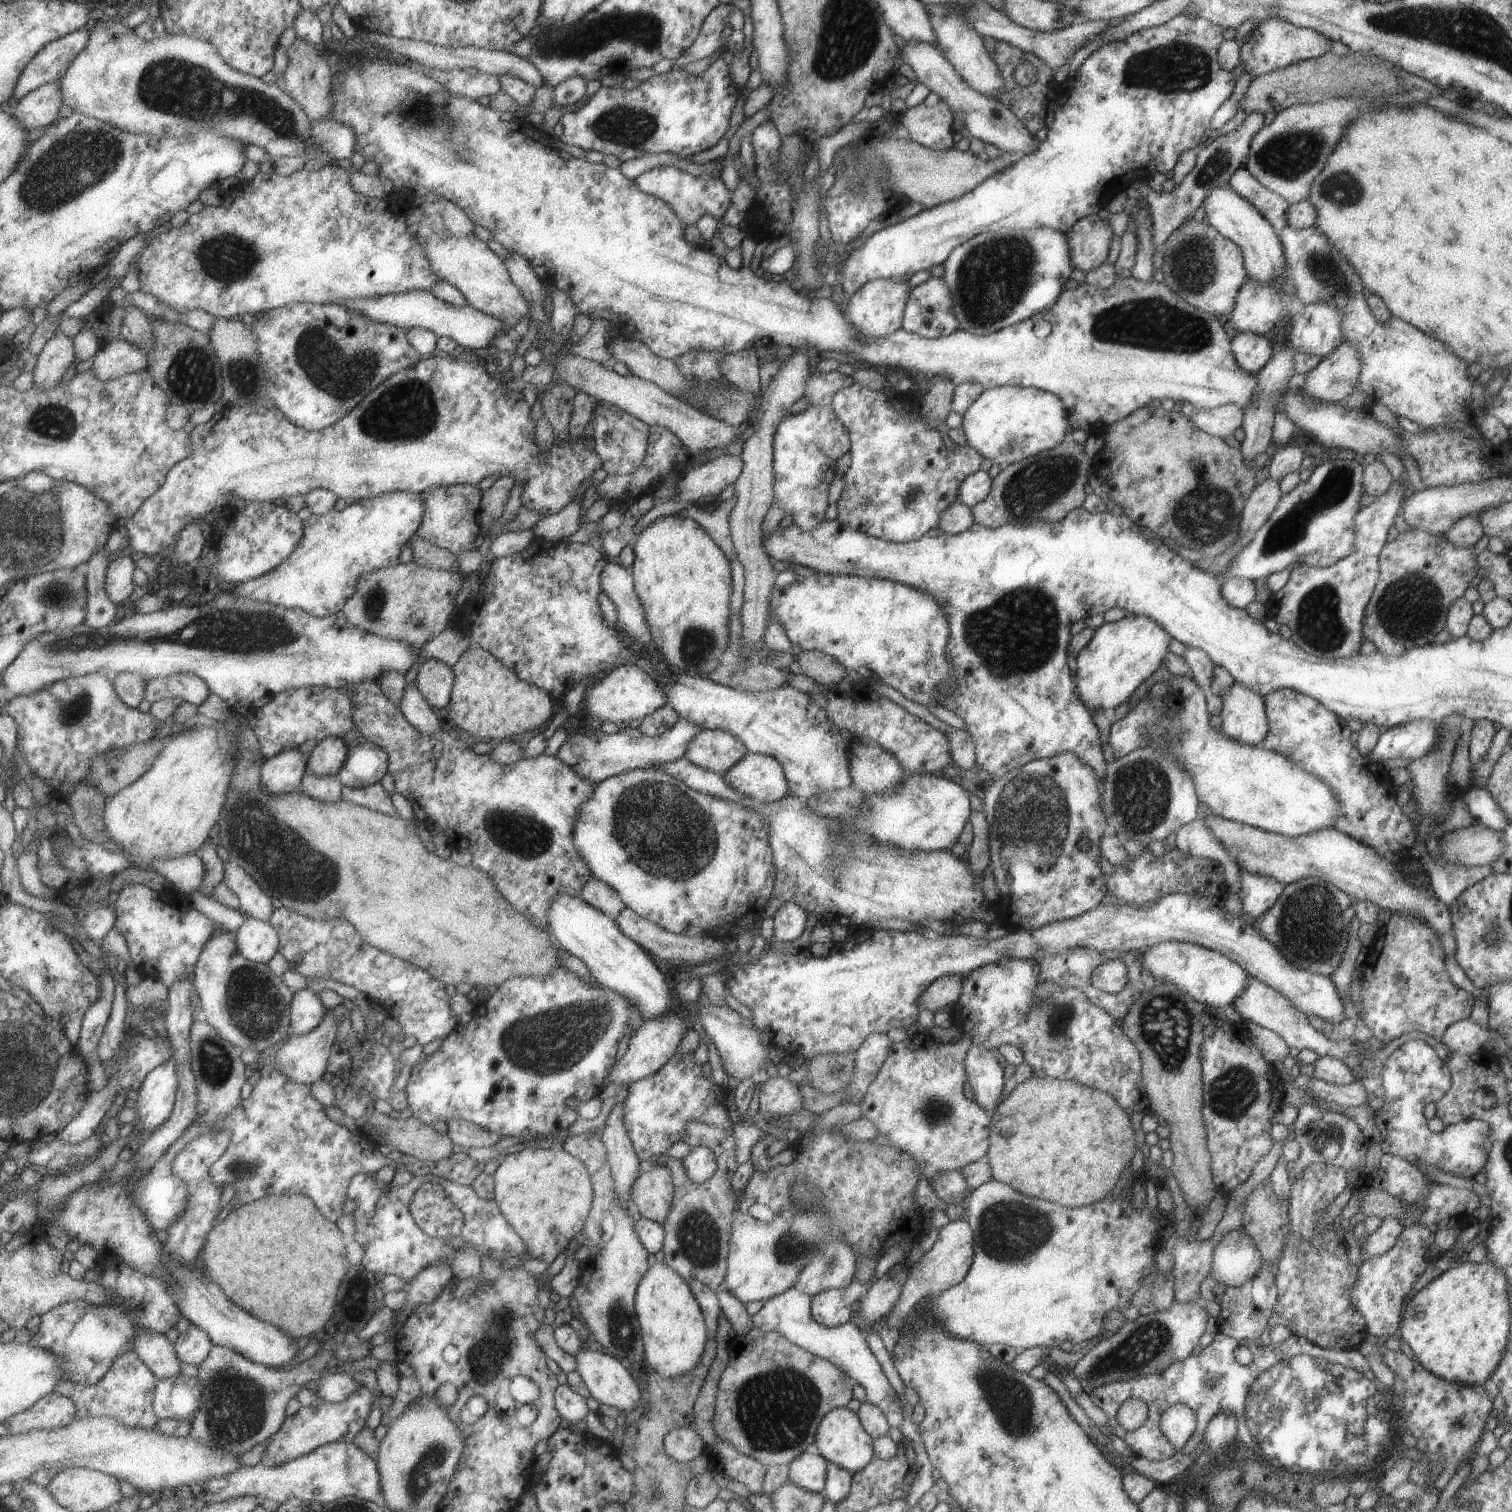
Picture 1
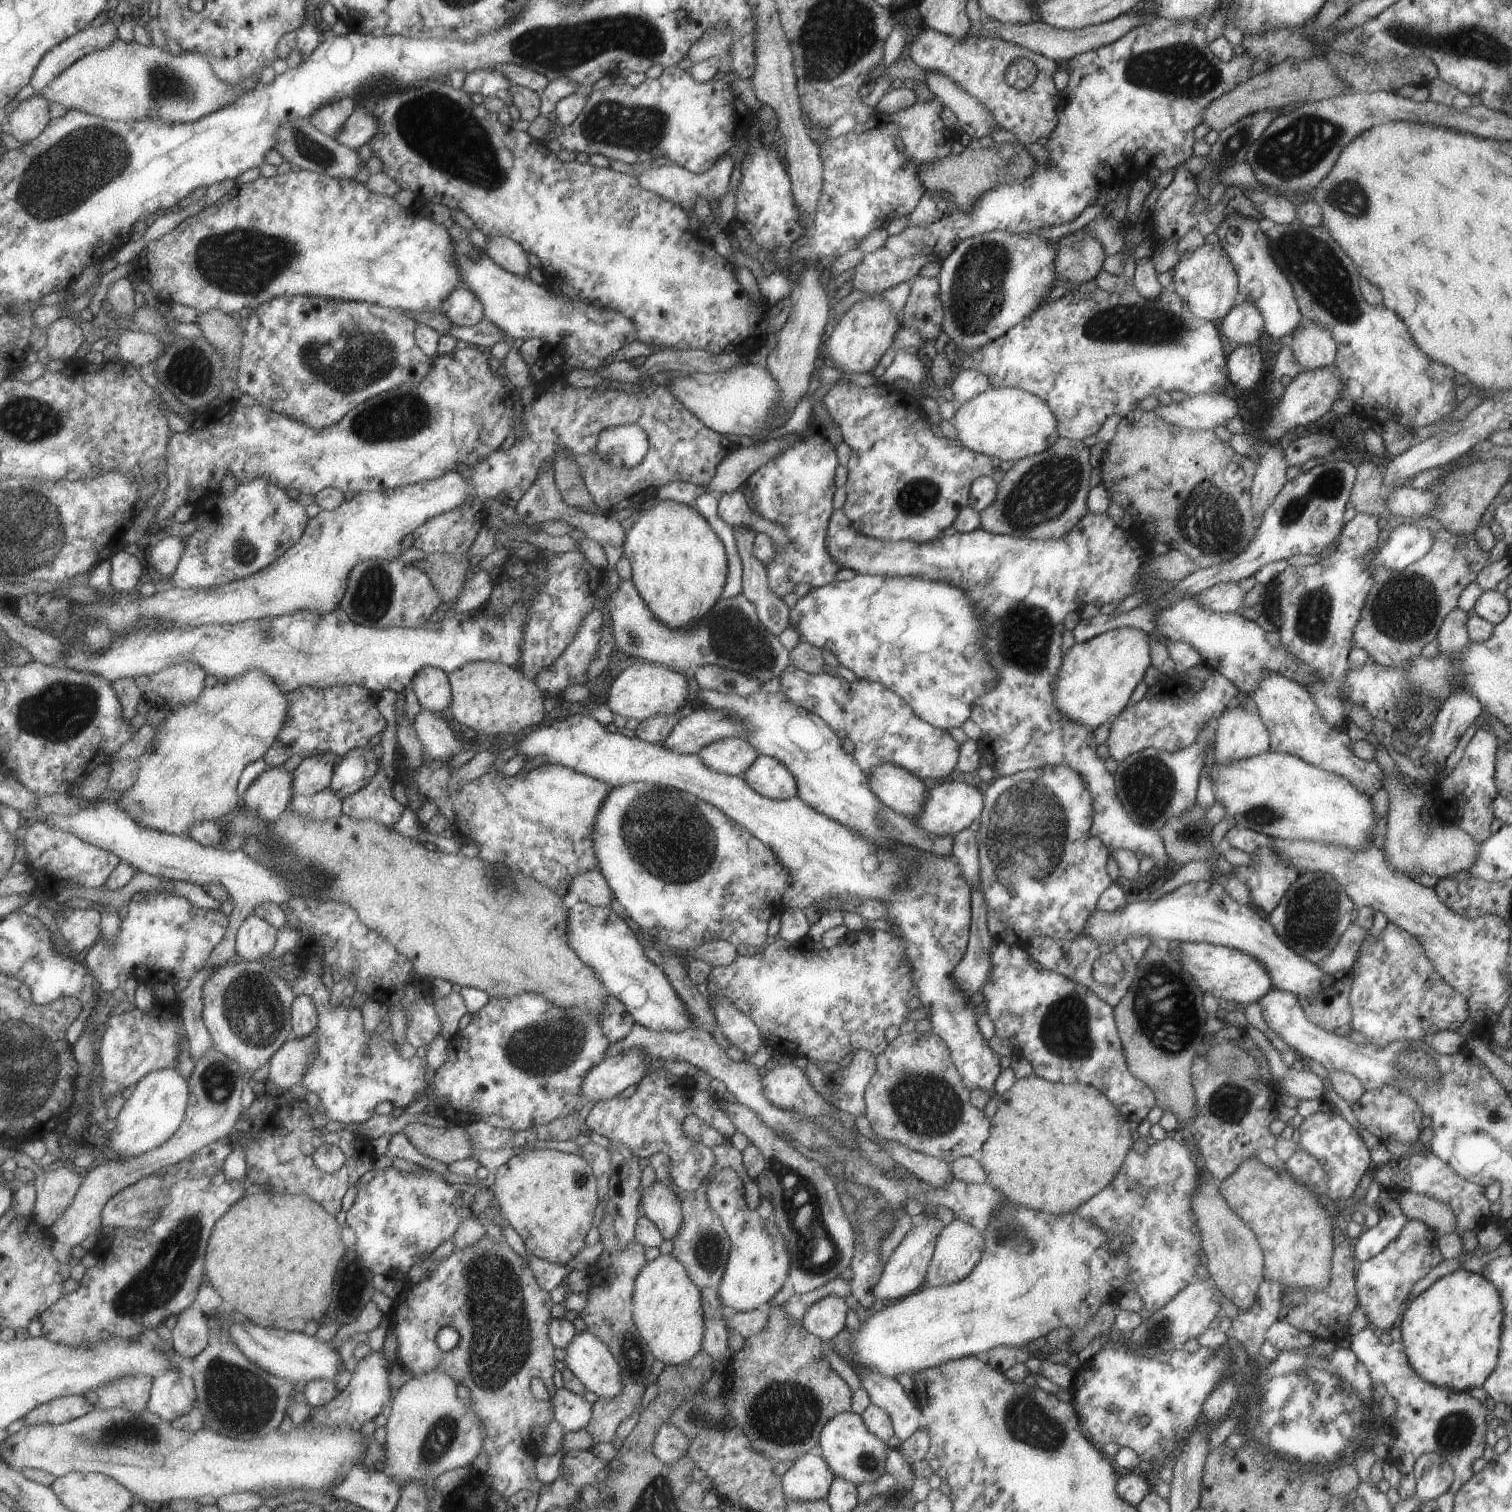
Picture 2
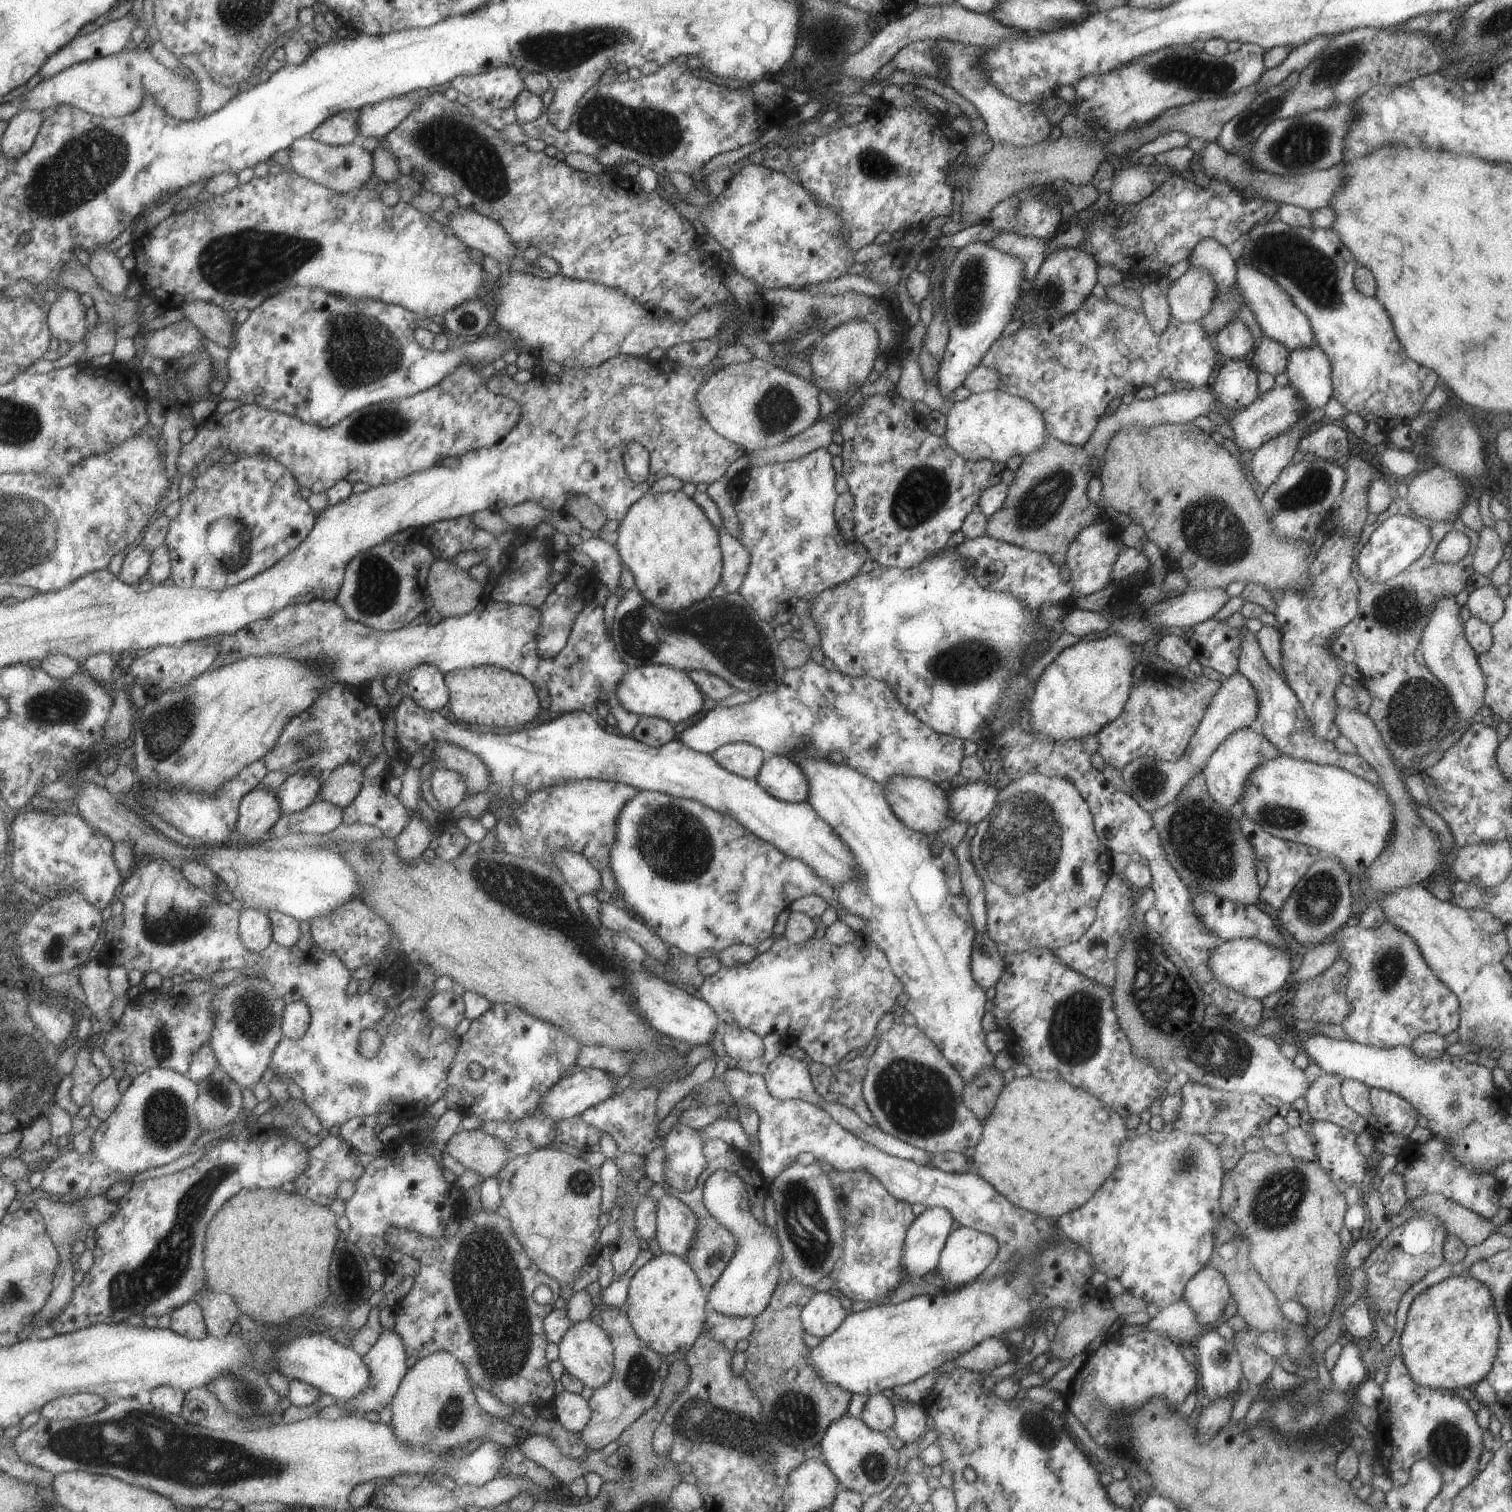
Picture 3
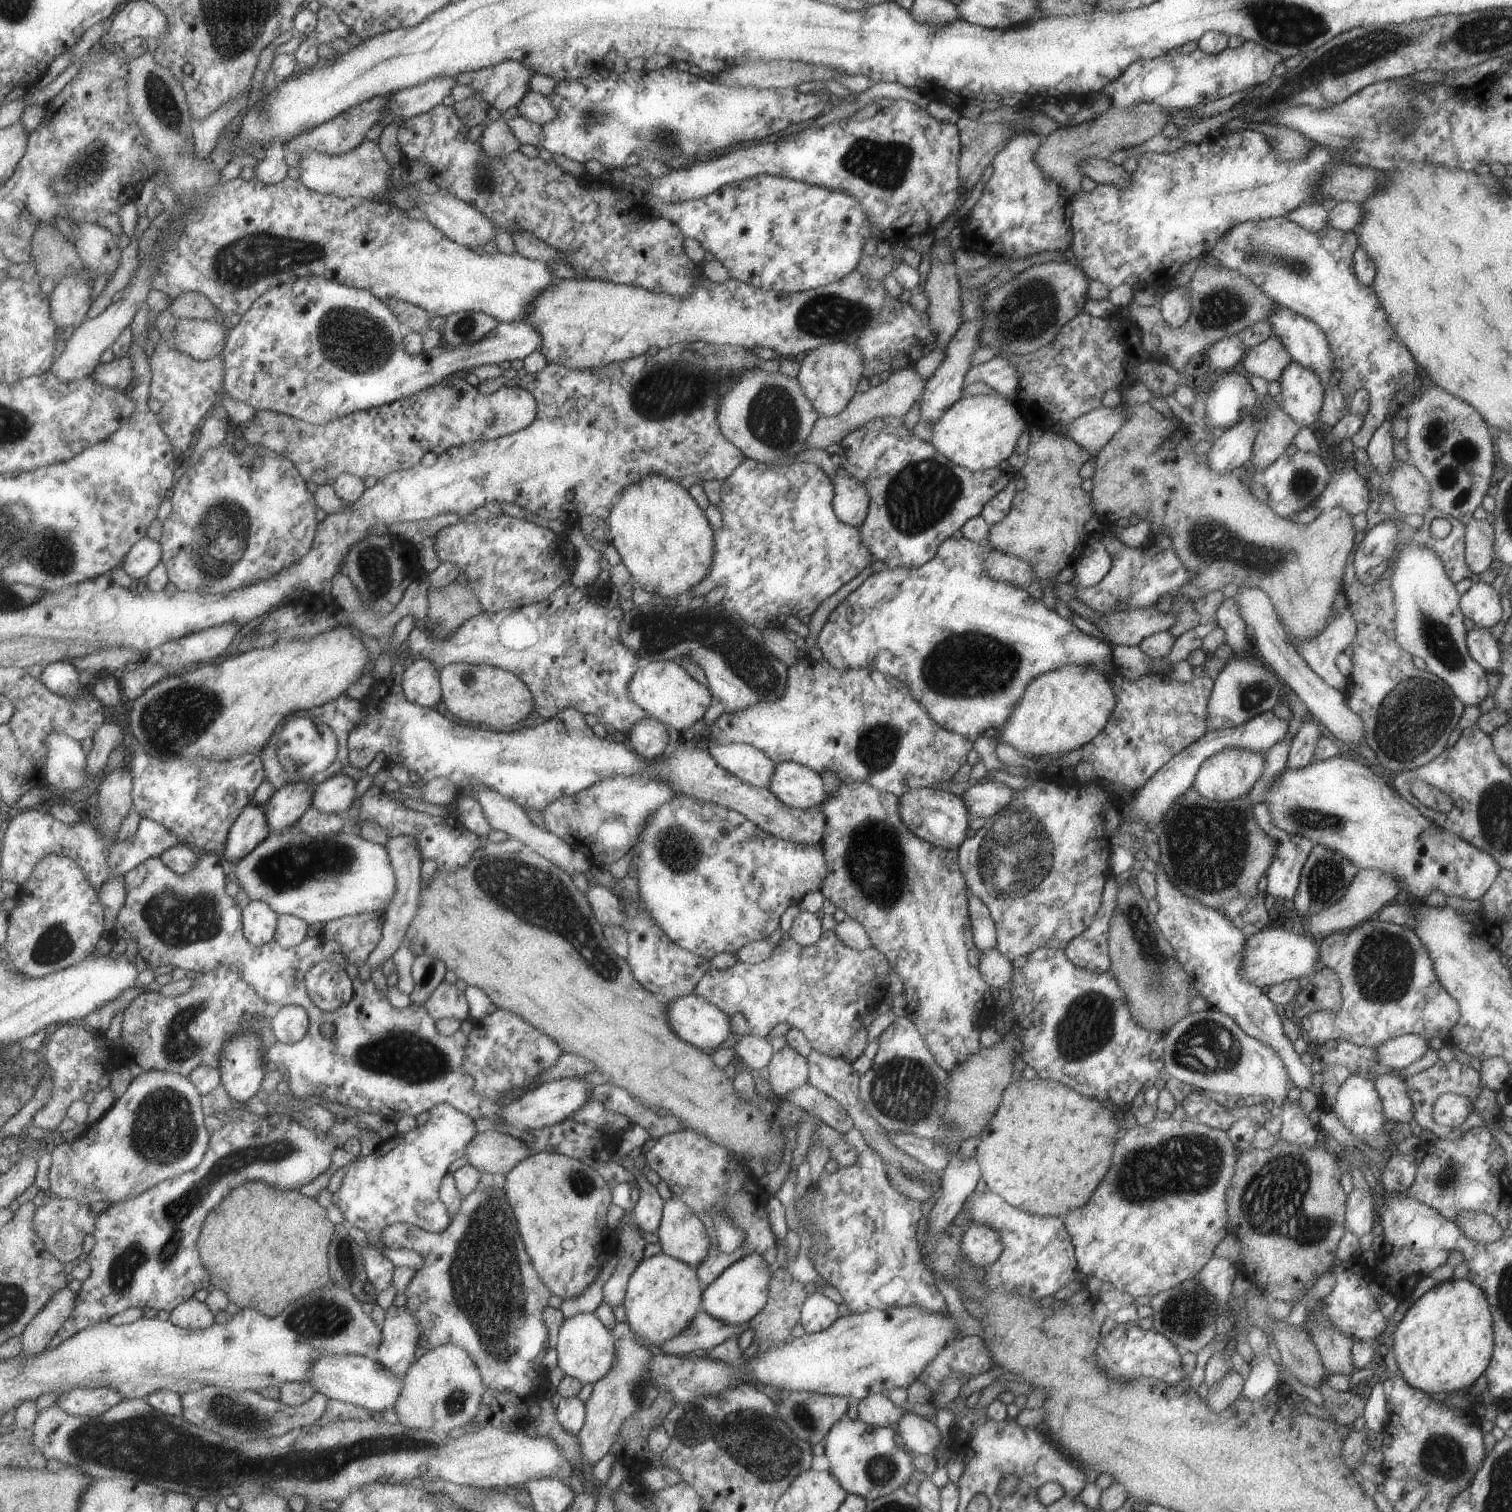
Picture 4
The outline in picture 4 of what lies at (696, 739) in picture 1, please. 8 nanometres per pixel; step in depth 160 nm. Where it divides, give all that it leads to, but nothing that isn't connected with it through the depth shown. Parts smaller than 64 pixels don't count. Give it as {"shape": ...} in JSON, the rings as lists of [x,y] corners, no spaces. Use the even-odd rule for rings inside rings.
{"shape":[[[731,743],[711,746],[707,752],[716,764],[719,764],[721,768],[731,775],[737,776],[739,780],[743,780],[745,784],[749,784],[749,786],[753,786],[753,788],[769,788],[769,780],[771,780],[771,774],[773,774],[773,770],[775,770],[775,764],[771,762],[763,752],[760,752],[752,745],[747,745],[746,743]]]}

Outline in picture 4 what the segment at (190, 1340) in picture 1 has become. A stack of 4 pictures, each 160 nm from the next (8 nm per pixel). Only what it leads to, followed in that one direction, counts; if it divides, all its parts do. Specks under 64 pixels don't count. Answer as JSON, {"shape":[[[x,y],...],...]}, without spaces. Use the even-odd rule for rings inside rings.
{"shape":[[[191,1298],[183,1302],[183,1304],[179,1304],[179,1307],[173,1310],[169,1321],[174,1326],[179,1326],[183,1329],[205,1329],[215,1324],[215,1314],[205,1301],[199,1302],[195,1298]]]}

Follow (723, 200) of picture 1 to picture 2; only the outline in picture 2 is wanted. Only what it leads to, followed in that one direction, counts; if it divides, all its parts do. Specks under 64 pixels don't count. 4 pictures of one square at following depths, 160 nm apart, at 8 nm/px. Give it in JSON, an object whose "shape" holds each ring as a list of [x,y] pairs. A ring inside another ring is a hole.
{"shape":[[[731,156],[718,160],[715,164],[711,165],[711,168],[699,174],[685,170],[685,168],[675,163],[669,163],[640,172],[637,176],[637,181],[641,188],[657,196],[662,196],[665,200],[670,200],[688,213],[693,210],[695,201],[698,198],[703,198],[707,202],[716,200],[717,205],[719,204],[723,194],[729,190],[729,179],[731,171],[734,169],[733,166],[735,166],[735,158]]]}

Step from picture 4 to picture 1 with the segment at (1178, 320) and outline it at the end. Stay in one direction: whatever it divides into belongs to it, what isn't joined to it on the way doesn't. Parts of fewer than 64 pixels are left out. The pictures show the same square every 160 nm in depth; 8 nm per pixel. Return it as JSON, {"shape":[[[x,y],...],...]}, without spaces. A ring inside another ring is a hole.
{"shape":[[[1189,218],[1179,224],[1161,245],[1163,262],[1160,266],[1164,283],[1187,304],[1216,317],[1229,314],[1235,295],[1248,274],[1241,249],[1228,238],[1223,238],[1205,219],[1197,222]]]}

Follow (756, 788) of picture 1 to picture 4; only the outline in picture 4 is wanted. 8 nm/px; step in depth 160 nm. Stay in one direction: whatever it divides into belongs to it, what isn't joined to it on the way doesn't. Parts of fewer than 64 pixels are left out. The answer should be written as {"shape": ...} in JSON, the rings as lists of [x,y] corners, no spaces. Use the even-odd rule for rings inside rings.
{"shape":[[[795,762],[775,764],[768,790],[785,806],[801,810],[820,807],[828,795],[820,774]]]}

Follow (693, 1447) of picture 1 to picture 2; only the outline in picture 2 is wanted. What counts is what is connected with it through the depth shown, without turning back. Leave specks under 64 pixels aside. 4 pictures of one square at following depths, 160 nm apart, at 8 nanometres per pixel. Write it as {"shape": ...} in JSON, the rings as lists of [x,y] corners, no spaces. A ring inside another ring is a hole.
{"shape":[[[663,1423],[655,1433],[652,1442],[654,1455],[664,1463],[672,1463],[679,1459],[686,1459],[687,1438],[671,1423]]]}

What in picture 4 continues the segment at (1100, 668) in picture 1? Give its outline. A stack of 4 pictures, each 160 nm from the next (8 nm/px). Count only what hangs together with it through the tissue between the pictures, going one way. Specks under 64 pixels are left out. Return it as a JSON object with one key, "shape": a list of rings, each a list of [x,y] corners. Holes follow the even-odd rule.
{"shape":[[[1061,666],[1033,678],[1012,714],[999,728],[997,742],[1013,747],[1023,757],[1055,756],[1081,748],[1098,737],[1115,705],[1111,679],[1093,666]]]}

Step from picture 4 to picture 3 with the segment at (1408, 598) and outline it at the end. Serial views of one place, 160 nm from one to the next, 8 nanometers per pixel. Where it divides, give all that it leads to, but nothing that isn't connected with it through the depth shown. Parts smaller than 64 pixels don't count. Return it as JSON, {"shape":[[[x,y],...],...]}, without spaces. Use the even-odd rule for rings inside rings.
{"shape":[[[1443,595],[1436,601],[1427,619],[1418,648],[1423,655],[1426,667],[1447,689],[1458,720],[1471,719],[1484,705],[1485,685],[1476,659],[1477,654],[1465,638],[1464,621],[1459,615],[1459,606],[1454,597]]]}

